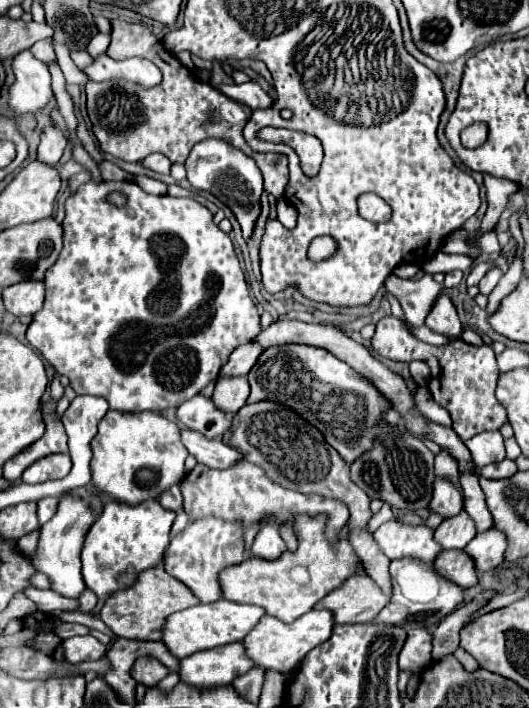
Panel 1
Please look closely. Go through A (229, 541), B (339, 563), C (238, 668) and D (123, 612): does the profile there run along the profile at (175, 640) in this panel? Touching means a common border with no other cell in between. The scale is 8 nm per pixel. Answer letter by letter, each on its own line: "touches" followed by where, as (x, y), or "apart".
A: touches (210, 602)
B: touches (245, 603)
C: touches (209, 649)
D: touches (171, 614)

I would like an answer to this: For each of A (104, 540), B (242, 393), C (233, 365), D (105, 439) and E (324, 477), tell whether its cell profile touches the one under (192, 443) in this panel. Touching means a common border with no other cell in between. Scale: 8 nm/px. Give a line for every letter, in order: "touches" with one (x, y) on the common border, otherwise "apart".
A: apart
B: apart
C: apart
D: touches (182, 442)
E: touches (237, 450)

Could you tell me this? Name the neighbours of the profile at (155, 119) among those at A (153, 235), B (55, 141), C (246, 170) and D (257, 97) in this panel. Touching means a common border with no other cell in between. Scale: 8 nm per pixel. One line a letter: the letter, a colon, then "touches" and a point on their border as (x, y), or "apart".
A: apart
B: apart
C: touches (236, 148)
D: touches (223, 92)

